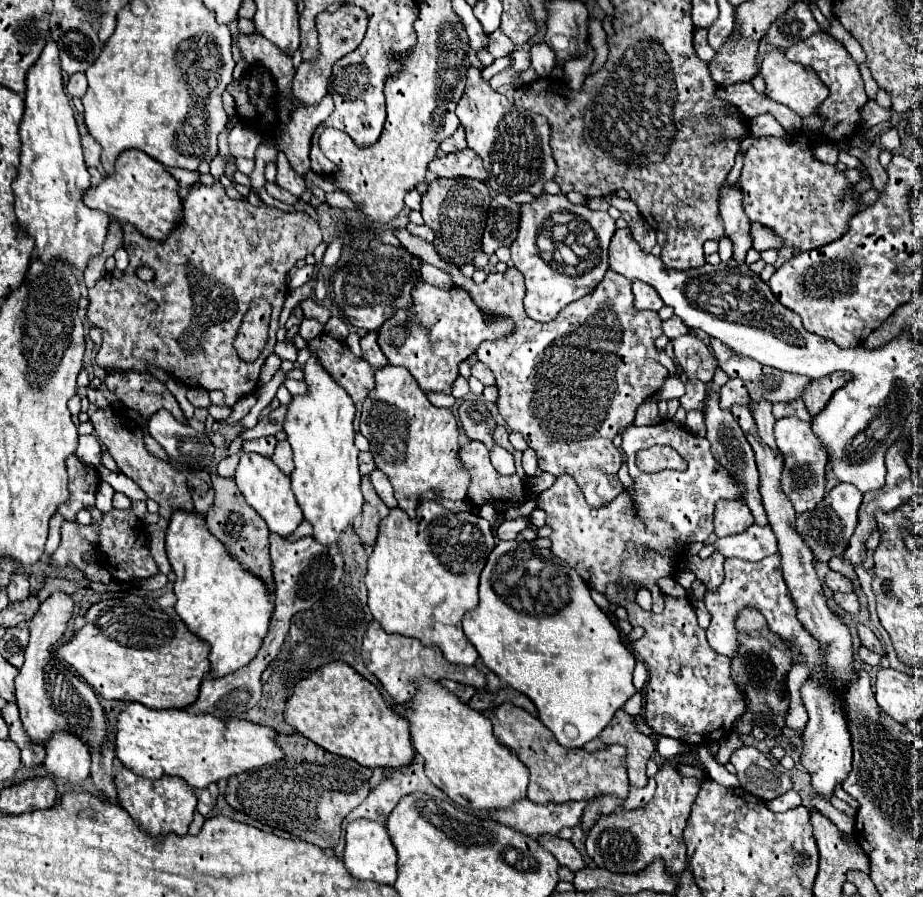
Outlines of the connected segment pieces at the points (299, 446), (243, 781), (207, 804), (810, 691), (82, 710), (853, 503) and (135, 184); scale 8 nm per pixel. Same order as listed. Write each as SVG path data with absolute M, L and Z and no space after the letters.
M310 357L304 365L304 381L310 385L308 395L292 397L292 403L288 405L288 417L284 423L284 431L288 433L288 443L294 451L294 471L292 471L292 491L296 495L296 501L300 501L300 509L304 513L304 519L314 527L314 539L322 545L334 545L344 535L346 527L354 523L356 517L362 515L364 499L360 493L360 479L358 473L358 449L354 445L354 403L350 397L330 379L330 375L320 367L320 363Z
M300 733L280 735L278 741L280 741L282 749L286 751L286 759L282 759L280 763L274 763L274 765L264 765L264 767L230 777L228 789L226 789L228 805L238 811L248 813L250 817L258 817L258 821L262 821L270 827L288 831L306 843L318 845L322 849L334 849L340 839L342 819L354 807L358 807L370 791L368 779L372 777L372 769L364 767L352 759L342 759L340 755L334 755L334 753L318 747L316 743L312 743L310 739L306 739Z
M212 783L212 785L204 787L204 789L192 789L192 791L194 791L196 799L198 799L198 807L196 807L196 809L206 817L206 815L214 809L214 805L216 805L216 799L218 799L218 785Z
M806 681L800 689L806 711L810 715L808 725L802 733L804 749L800 755L800 763L806 767L806 771L812 777L812 789L820 797L832 797L834 789L842 785L842 781L848 777L852 769L852 747L850 747L850 733L848 725L844 721L844 713L840 713L840 707L836 705L836 693L832 689L816 685L816 681Z
M54 593L38 607L36 617L30 621L30 643L26 647L26 661L16 677L16 703L20 709L24 731L34 743L46 745L54 733L68 731L88 743L92 751L100 751L110 731L106 711L92 687L50 651L60 643L70 617L72 599L66 593Z
M838 483L832 491L826 493L816 509L796 517L796 529L808 541L812 551L816 551L816 561L828 561L834 555L842 555L854 535L858 525L858 509L862 505L862 491L850 483Z
M130 149L118 157L116 173L112 177L104 177L98 187L90 187L90 191L84 195L84 203L92 209L108 213L112 219L132 223L136 229L140 229L140 233L144 233L144 237L166 241L184 219L184 201L178 195L178 189L180 183L160 161L142 151Z

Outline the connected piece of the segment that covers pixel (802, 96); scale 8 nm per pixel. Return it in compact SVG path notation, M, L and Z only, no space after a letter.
M774 49L768 51L764 61L762 61L762 77L766 81L766 95L770 99L774 99L776 103L782 103L786 107L790 107L794 113L798 113L800 117L808 117L814 115L818 111L818 107L824 103L824 99L828 97L828 89L826 85L818 79L818 75L812 69L806 69L798 63L792 63L784 57L782 51Z

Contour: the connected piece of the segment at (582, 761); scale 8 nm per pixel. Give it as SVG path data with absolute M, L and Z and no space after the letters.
M504 703L494 711L486 711L486 717L494 725L494 735L528 765L530 801L546 805L568 801L592 801L600 795L614 795L618 799L628 797L630 781L624 747L608 745L596 753L588 753L584 749L564 749L554 741L554 735L538 721L538 717L512 703Z

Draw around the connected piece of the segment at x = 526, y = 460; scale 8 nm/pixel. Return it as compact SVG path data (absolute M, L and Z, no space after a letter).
M526 449L526 451L524 451L522 467L524 467L524 471L526 471L528 477L538 475L538 457L536 457L536 453L534 453L532 449Z

